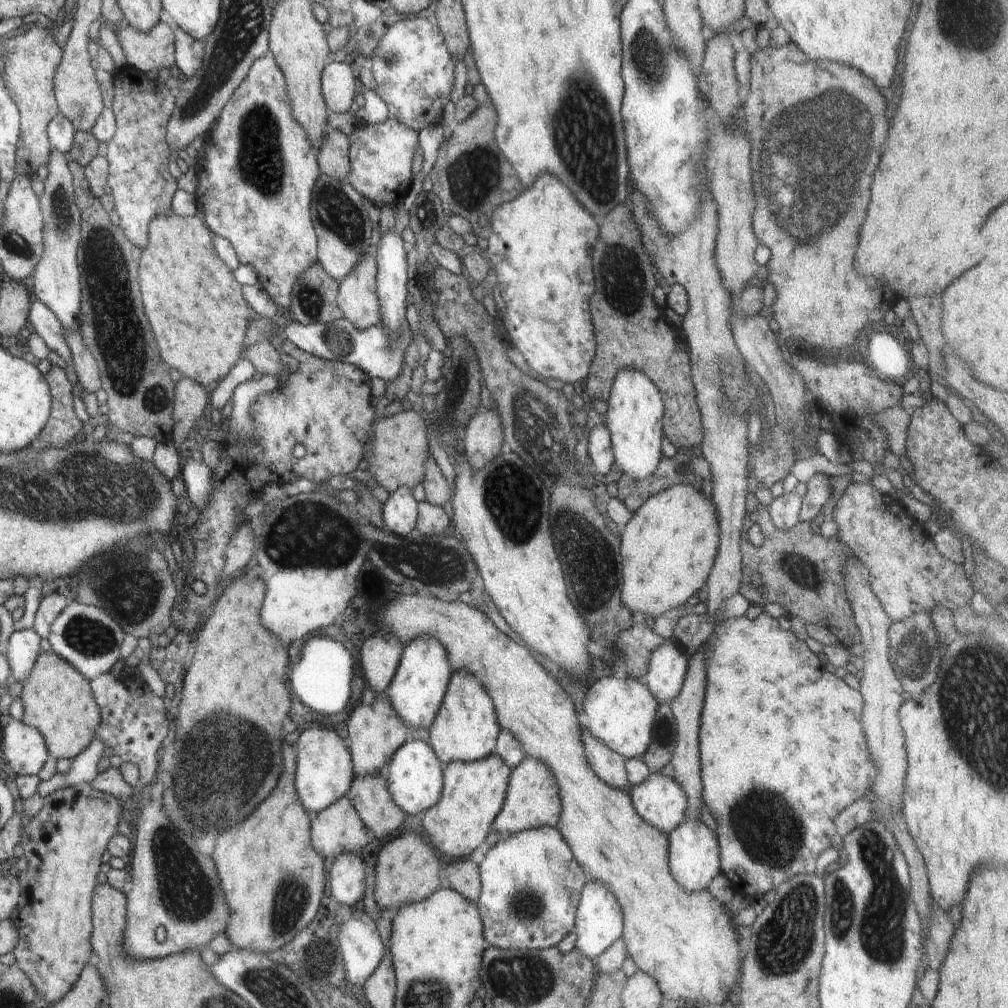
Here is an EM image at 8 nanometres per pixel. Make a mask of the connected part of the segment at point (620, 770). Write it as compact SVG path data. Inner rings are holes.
M580 716L580 736L588 764L596 772L600 780L610 784L612 788L624 788L629 780L625 769L625 760L616 750L608 748L602 740L598 740L586 726Z

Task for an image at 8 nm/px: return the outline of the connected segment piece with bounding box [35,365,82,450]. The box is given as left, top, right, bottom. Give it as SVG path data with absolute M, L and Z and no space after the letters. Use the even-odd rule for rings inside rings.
M53 366L46 376L52 394L51 417L36 439L35 446L42 450L62 449L70 440L78 438L82 420L72 410L72 386L65 370Z

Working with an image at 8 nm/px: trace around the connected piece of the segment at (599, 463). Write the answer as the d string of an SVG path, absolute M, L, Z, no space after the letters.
M600 423L592 426L589 439L583 445L588 447L588 454L590 454L590 460L592 460L594 468L598 472L606 474L615 463L610 430L606 428L606 424Z

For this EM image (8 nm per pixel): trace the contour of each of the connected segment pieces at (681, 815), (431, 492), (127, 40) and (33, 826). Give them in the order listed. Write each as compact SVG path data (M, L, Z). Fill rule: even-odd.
M651 774L648 780L632 786L631 798L636 814L664 834L686 819L688 798L674 777Z
M432 455L428 456L424 462L424 480L421 485L424 486L425 500L432 506L443 507L452 500L452 488L442 475L442 471Z
M160 20L156 28L146 33L137 32L128 24L125 28L115 28L114 30L120 45L122 45L122 49L124 49L129 68L134 68L144 74L156 69L158 71L163 69L175 71L174 34L166 23Z
M78 782L78 784L71 785L63 790L56 790L52 792L50 796L43 797L43 807L34 818L30 818L29 822L25 824L25 827L21 829L21 843L24 855L28 862L26 870L19 874L19 883L22 886L22 897L24 898L22 910L18 913L18 916L11 919L14 927L17 929L18 943L12 950L16 957L16 964L20 968L20 971L30 980L35 992L41 999L45 999L49 1003L58 1003L63 1000L64 996L70 991L70 988L74 985L74 982L79 981L79 976L82 974L84 964L90 958L90 952L92 952L93 946L90 946L90 932L94 932L94 918L92 916L92 896L96 892L96 876L98 876L98 866L100 866L100 858L106 850L106 844L111 842L114 838L112 834L116 832L116 826L118 826L118 800L110 794L100 792L92 786L92 782Z

